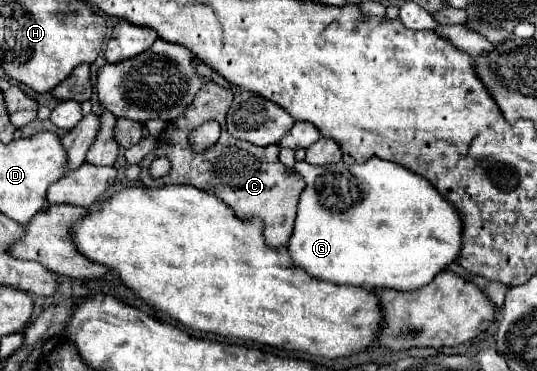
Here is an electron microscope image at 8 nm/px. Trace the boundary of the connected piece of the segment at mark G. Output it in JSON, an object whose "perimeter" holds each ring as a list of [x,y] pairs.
{"perimeter":[[[372,157],[366,163],[346,165],[340,161],[322,167],[296,161],[294,169],[308,185],[300,195],[298,217],[288,249],[294,263],[312,277],[368,289],[412,291],[428,285],[440,271],[456,263],[462,247],[460,213],[446,203],[446,199],[422,175],[378,157]]]}

